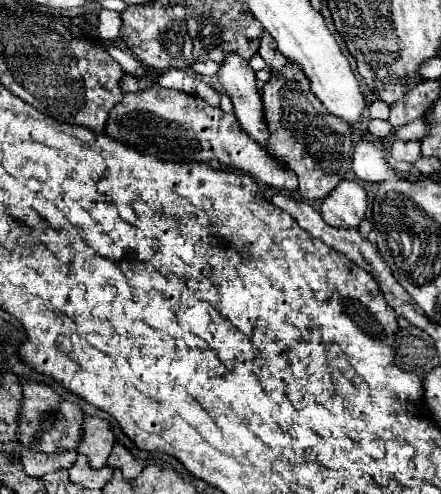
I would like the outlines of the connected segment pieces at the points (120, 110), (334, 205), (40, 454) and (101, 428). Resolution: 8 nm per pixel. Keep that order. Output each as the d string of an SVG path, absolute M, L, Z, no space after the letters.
M158 83L136 93L124 93L122 101L110 111L104 133L124 145L134 145L144 155L160 157L162 161L208 163L216 159L224 167L248 173L252 179L272 185L284 193L298 191L296 173L292 173L288 167L284 169L264 151L264 147L260 147L244 129L240 129L234 115L224 113L220 107L210 107L196 95L164 89Z
M342 181L320 205L320 215L330 227L358 229L366 217L366 191L354 181Z
M32 447L16 449L16 453L22 457L24 471L30 477L42 477L42 475L56 471L56 469L68 469L68 465L72 465L72 461L76 461L76 455L78 455L76 451L44 453L44 451L36 451Z
M84 417L84 439L78 447L78 453L84 453L94 469L106 465L106 459L112 451L116 437L112 425L100 417Z

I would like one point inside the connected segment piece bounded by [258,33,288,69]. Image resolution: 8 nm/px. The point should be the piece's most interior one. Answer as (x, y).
(268, 50)

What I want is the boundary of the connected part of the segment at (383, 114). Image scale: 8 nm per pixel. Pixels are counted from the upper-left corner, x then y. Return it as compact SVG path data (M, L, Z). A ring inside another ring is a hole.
M376 99L376 101L372 101L370 105L368 105L368 113L370 113L370 117L378 117L378 119L388 119L388 103L384 103L384 101L380 101L380 99Z

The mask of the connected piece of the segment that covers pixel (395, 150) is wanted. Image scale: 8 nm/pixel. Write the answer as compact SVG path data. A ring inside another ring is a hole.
M394 141L392 143L392 157L396 161L414 163L420 157L420 141Z

